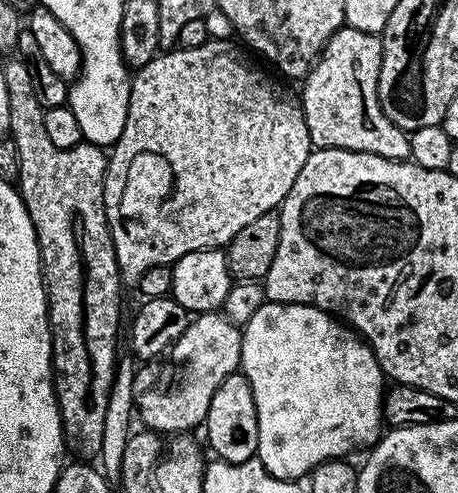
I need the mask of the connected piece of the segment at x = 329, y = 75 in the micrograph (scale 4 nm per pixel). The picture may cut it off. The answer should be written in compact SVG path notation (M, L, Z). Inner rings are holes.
M343 25L319 53L319 59L302 79L303 115L309 128L311 145L324 150L360 150L382 158L407 160L411 139L401 127L393 125L379 103L379 73L383 63L380 35L361 32Z

